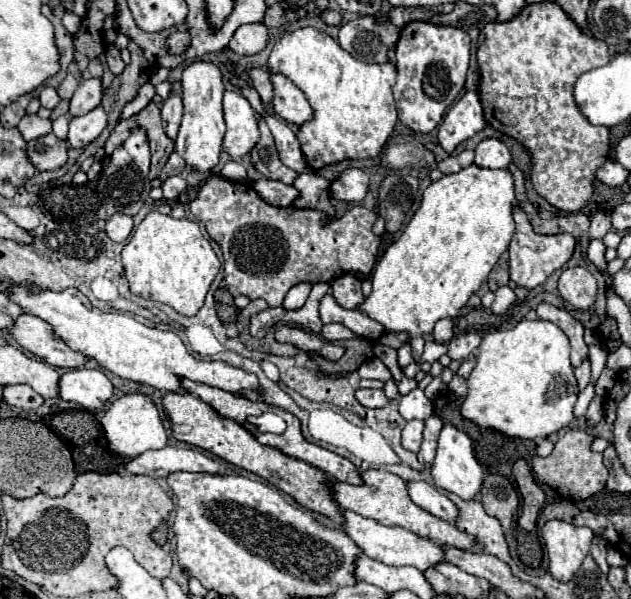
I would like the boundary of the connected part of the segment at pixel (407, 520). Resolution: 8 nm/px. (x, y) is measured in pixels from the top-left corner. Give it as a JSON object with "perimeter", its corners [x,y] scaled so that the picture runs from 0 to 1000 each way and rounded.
{"perimeter":[[[585,783],[585,786],[575,786],[572,796],[575,796],[575,810],[553,810],[553,806],[540,806],[540,803],[528,803],[528,830],[544,850],[563,853],[572,863],[594,866],[604,876],[629,876],[629,880],[648,883],[658,893],[680,896],[708,913],[746,920],[756,910],[756,896],[750,896],[737,886],[727,886],[718,873],[708,873],[708,870],[683,860],[680,853],[667,850],[664,843],[658,843],[648,830],[642,803],[632,793],[623,793],[610,783]]]}

